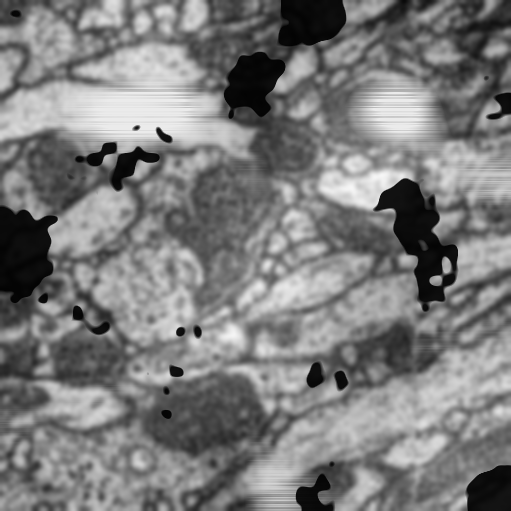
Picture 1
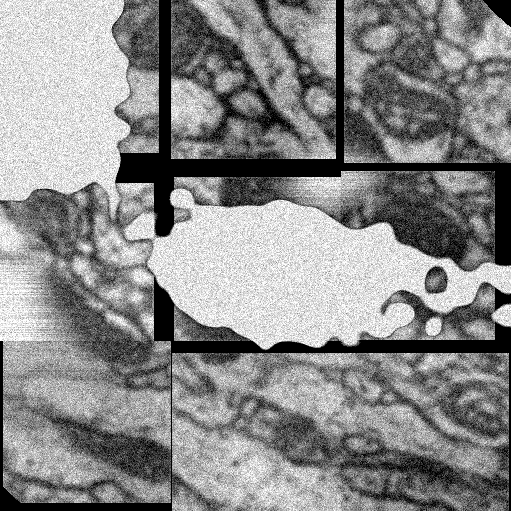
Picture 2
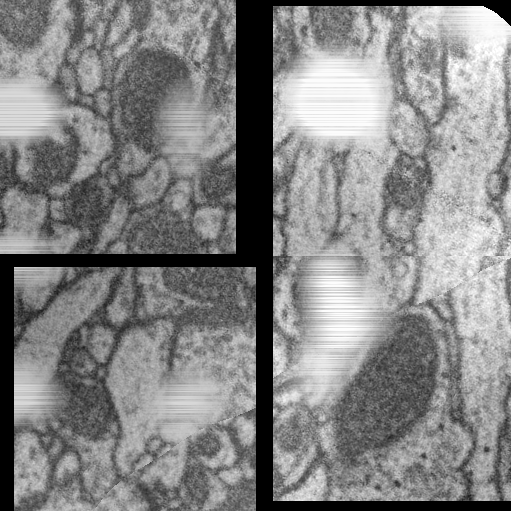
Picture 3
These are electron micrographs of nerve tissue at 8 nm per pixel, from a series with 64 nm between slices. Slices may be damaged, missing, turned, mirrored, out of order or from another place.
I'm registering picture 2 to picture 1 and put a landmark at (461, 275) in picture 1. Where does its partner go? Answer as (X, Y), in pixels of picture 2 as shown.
(382, 429)

